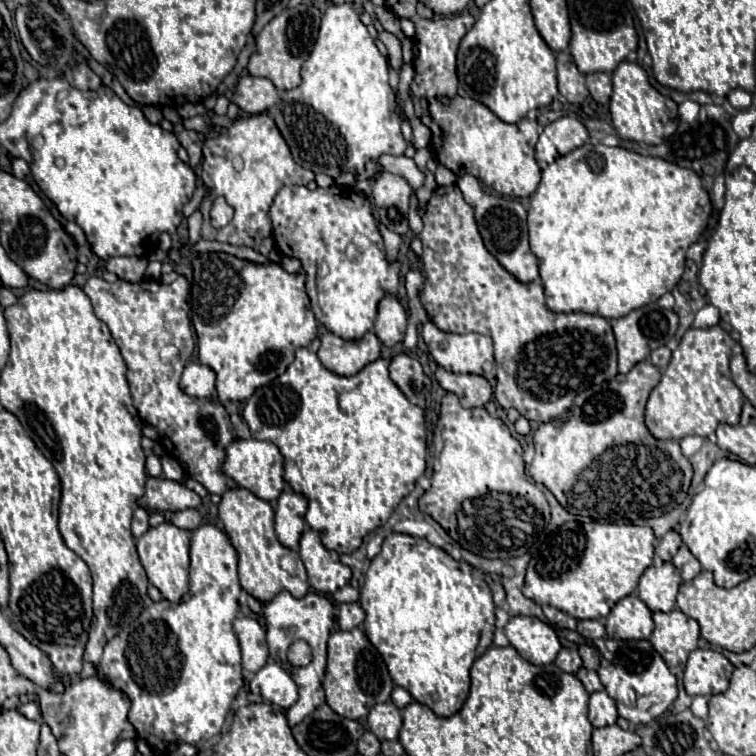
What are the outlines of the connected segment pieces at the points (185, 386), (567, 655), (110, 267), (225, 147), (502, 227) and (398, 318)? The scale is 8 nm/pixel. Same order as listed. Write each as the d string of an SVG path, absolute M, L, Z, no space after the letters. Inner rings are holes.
M188 362L180 386L192 398L208 398L214 392L214 382L216 382L216 374L210 366L200 362Z
M562 648L558 658L556 658L556 664L558 668L562 668L564 672L570 672L570 674L576 674L578 668L582 666L582 658L578 656L576 650L568 650L568 648Z
M110 258L106 260L106 270L114 272L118 278L126 282L138 282L144 278L148 260L146 258Z
M254 114L234 120L224 134L204 142L202 180L208 188L212 188L212 194L204 198L204 204L200 206L204 214L202 238L258 248L262 238L272 234L270 204L274 202L278 188L290 184L306 186L314 180L314 174L292 160L290 148L286 148L286 142L282 140L274 120L268 114ZM214 196L224 196L226 202L234 208L234 218L224 228L214 228L210 224L210 202Z
M464 174L458 178L458 188L462 190L466 202L474 208L476 214L476 222L478 222L478 230L484 238L486 248L490 250L492 256L498 258L498 262L510 272L514 274L518 280L522 282L538 282L540 274L538 274L538 258L532 254L530 246L528 246L528 228L526 228L526 210L518 200L506 198L506 196L494 196L494 194L486 194L478 180L472 174Z
M386 296L380 300L374 332L386 348L394 348L396 344L402 342L406 332L406 320L408 316L396 298Z

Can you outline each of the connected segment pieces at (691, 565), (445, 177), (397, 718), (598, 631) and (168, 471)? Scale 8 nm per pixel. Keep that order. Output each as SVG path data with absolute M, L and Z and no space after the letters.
M680 546L680 550L678 550L676 556L672 558L672 562L674 562L674 566L680 570L680 574L682 574L684 580L692 580L692 578L702 570L700 562L692 556L692 552L690 552L686 546Z
M438 164L436 168L436 182L440 186L446 186L446 184L454 184L456 182L456 174L452 170L448 170L444 164Z
M392 702L376 704L368 714L368 726L380 740L396 740L402 728L402 712Z
M580 620L578 634L584 638L604 638L606 630L604 630L604 624L600 620Z
M164 456L162 458L162 470L164 470L164 478L168 478L168 480L176 480L176 482L184 482L186 480L184 468L172 456Z

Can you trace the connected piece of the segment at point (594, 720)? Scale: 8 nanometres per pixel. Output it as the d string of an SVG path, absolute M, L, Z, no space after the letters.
M606 690L594 692L594 694L590 696L590 712L588 712L588 718L590 718L590 724L592 724L594 728L616 724L616 720L618 720L616 704L614 704L614 700L608 696Z

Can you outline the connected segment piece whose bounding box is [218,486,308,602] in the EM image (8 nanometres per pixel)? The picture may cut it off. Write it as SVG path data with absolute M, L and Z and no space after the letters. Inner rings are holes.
M240 486L230 488L222 494L222 500L218 504L218 518L224 524L224 530L230 538L230 544L238 552L240 584L248 594L252 594L254 598L258 598L262 602L268 602L280 590L288 590L296 598L302 598L308 592L306 568L294 550L282 546L278 542L276 532L274 532L274 508L268 502L256 498L250 490L244 490ZM286 554L296 558L296 570L294 572L286 572L280 568L280 558Z

